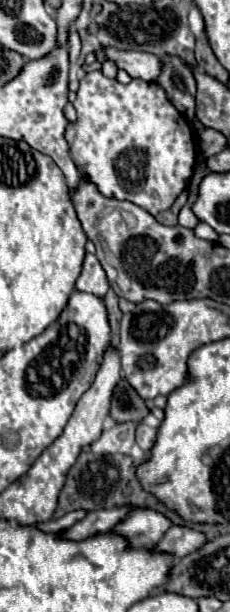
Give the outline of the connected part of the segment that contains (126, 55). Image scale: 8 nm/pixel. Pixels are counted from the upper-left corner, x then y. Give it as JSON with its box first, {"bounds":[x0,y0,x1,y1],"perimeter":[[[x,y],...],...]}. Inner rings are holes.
{"bounds":[95,48,161,82],"perimeter":[[[99,48],[95,50],[97,62],[111,60],[117,64],[117,68],[125,70],[131,78],[141,78],[147,82],[155,82],[155,78],[161,72],[161,60],[147,52],[135,52],[135,50],[117,50],[117,48]]]}

